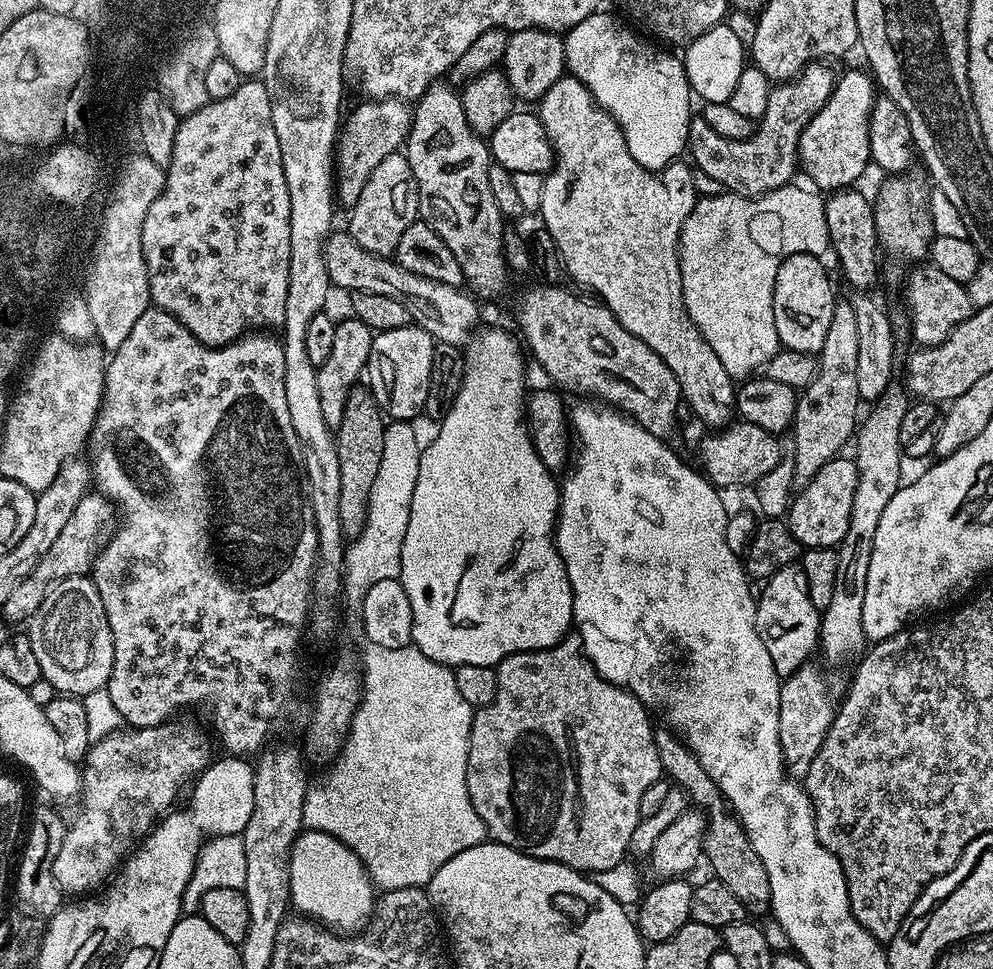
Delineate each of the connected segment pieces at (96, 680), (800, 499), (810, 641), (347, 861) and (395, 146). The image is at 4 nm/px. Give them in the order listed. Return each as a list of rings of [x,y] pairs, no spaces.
[[[91,575],[67,576],[64,580],[55,581],[44,595],[43,602],[36,608],[36,613],[27,621],[26,627],[34,658],[38,658],[41,677],[51,682],[57,693],[83,698],[107,685],[110,670],[114,666],[114,640],[110,634],[102,598]]]
[[[837,458],[826,462],[805,488],[795,493],[786,513],[788,529],[801,549],[836,548],[846,538],[850,526],[850,506],[854,506],[854,490],[858,486],[858,470],[855,459]]]
[[[799,566],[780,568],[772,577],[763,581],[761,590],[758,592],[756,602],[756,629],[762,638],[762,646],[770,653],[770,662],[774,662],[774,670],[781,678],[793,676],[799,668],[813,659],[812,651],[817,651],[820,643],[820,617],[821,609],[810,602],[810,590],[806,586],[806,574]]]
[[[304,830],[292,843],[288,863],[288,894],[293,909],[332,930],[348,934],[365,927],[378,899],[368,869],[337,836],[319,830]]]
[[[375,100],[364,103],[352,117],[343,121],[334,147],[334,192],[345,206],[355,204],[366,178],[390,154],[405,147],[408,132],[412,129],[412,112],[409,105],[400,100]]]

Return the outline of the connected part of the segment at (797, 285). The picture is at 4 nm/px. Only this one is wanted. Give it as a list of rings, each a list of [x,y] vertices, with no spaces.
[[[796,254],[786,258],[778,266],[778,274],[774,278],[774,326],[778,326],[778,338],[789,352],[816,354],[819,353],[822,342],[826,342],[826,330],[830,330],[830,318],[834,318],[838,296],[837,293],[832,293],[832,280],[824,269],[824,262],[819,256]]]

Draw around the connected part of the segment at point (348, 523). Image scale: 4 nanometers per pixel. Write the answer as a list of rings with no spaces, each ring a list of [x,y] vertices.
[[[354,386],[348,391],[346,406],[342,410],[341,422],[334,429],[336,453],[338,454],[338,514],[340,529],[345,537],[353,538],[364,527],[364,518],[368,509],[370,486],[378,474],[378,462],[382,462],[382,442],[386,427],[385,417],[376,400],[367,387]]]

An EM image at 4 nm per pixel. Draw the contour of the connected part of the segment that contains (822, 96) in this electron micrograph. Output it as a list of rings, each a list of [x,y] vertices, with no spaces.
[[[819,63],[810,64],[801,70],[798,76],[792,77],[790,82],[780,82],[772,88],[770,98],[766,102],[766,114],[760,119],[758,127],[746,140],[727,140],[718,134],[714,134],[714,130],[710,130],[703,119],[693,119],[688,128],[687,155],[689,157],[692,155],[693,161],[691,160],[691,163],[699,171],[706,173],[710,178],[714,178],[714,182],[718,182],[721,189],[727,190],[733,196],[755,198],[785,187],[791,181],[788,179],[794,174],[797,175],[798,172],[796,148],[800,145],[802,130],[814,118],[814,114],[818,114],[818,110],[822,110],[822,106],[826,106],[833,87],[834,75],[832,76],[828,66],[821,66]]]

